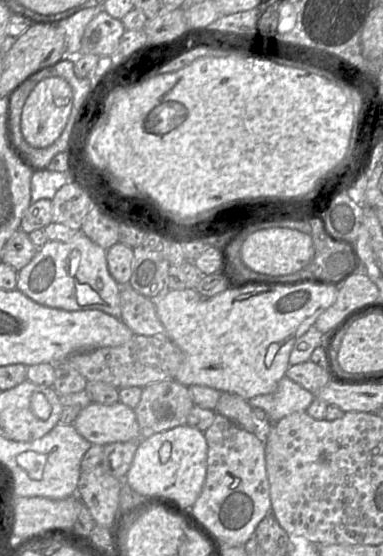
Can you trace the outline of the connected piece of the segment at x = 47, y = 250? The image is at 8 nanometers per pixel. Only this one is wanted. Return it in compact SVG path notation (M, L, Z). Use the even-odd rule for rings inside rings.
M81 230L68 242L48 240L17 274L16 289L34 302L66 311L97 309L121 317L121 286L108 270L106 250Z

